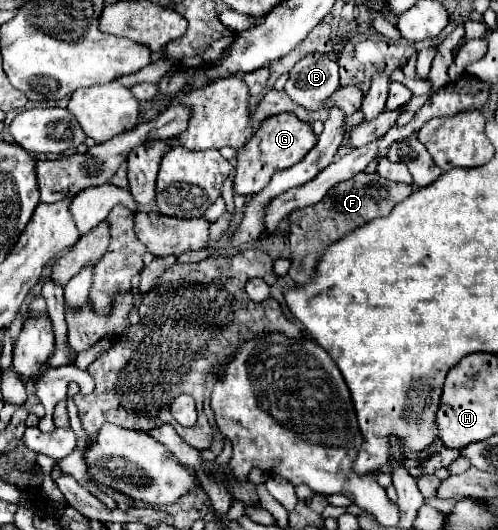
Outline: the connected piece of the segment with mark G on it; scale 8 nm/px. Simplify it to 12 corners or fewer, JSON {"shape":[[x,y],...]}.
{"shape":[[278,113],[238,151],[234,191],[260,193],[302,161],[316,135]]}

